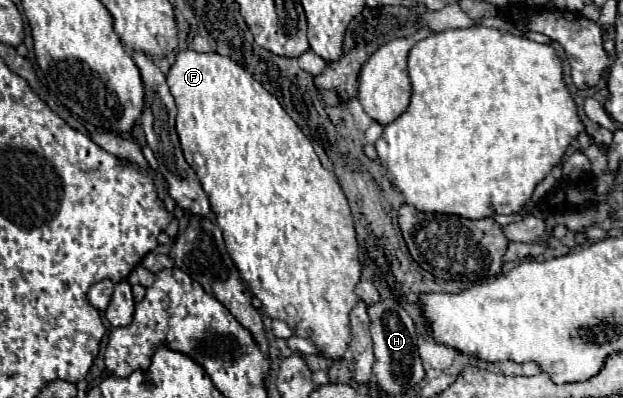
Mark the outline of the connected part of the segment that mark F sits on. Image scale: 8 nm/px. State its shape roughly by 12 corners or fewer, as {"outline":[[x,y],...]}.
{"outline":[[177,50],[183,156],[241,278],[339,360],[351,208],[229,56]]}

